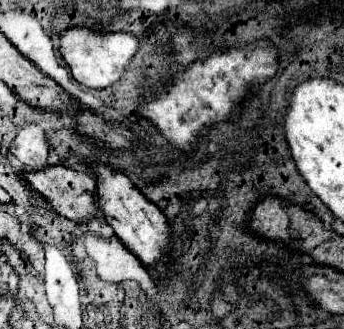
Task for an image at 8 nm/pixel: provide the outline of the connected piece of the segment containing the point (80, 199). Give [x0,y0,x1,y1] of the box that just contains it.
[23,165,101,223]

